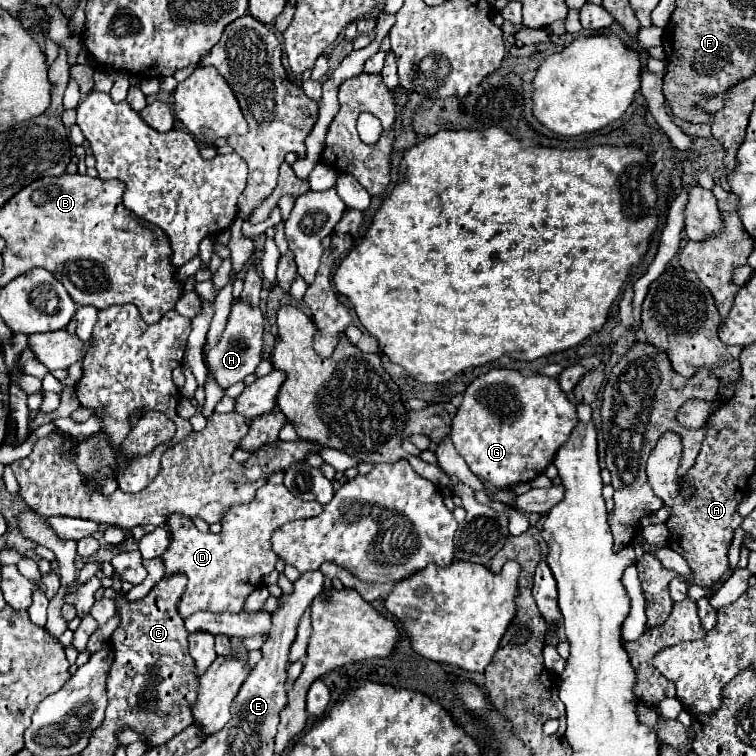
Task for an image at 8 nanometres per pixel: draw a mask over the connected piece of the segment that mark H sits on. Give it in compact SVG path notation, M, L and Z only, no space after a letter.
M237 299L231 305L231 313L227 319L227 325L221 333L221 339L215 347L211 347L205 355L205 365L213 373L217 385L221 389L227 389L239 381L243 381L247 375L255 371L255 367L261 361L261 347L263 347L263 315L259 307L253 307L241 299Z

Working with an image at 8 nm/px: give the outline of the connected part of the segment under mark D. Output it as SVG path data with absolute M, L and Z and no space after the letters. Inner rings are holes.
M273 473L273 477L269 477L267 485L263 485L261 489L257 489L255 499L247 505L233 505L221 519L221 533L217 535L201 535L201 531L197 531L197 527L193 525L193 521L181 513L171 513L165 521L165 529L169 531L171 543L165 549L165 553L161 555L163 567L165 567L165 577L171 577L175 573L183 573L187 577L187 587L183 591L181 597L181 605L179 605L179 613L181 617L187 617L189 613L195 613L197 609L207 609L207 605L237 605L237 611L243 607L245 597L261 585L263 577L269 575L275 569L277 563L277 555L273 553L271 545L269 545L269 537L273 533L273 529L277 529L277 525L283 525L285 521L293 521L293 519L303 519L303 517L313 517L317 513L321 513L321 503L317 501L301 501L297 497L293 497L285 485L283 485L283 473Z

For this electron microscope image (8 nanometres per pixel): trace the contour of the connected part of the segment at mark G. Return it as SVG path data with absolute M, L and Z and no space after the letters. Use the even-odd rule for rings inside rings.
M491 369L467 387L463 403L453 419L451 441L457 453L467 461L469 469L485 483L487 491L497 493L501 487L511 487L537 477L553 461L557 449L569 439L577 421L575 405L561 393L561 389L557 389L557 379L543 375L523 377L519 371L511 369Z

